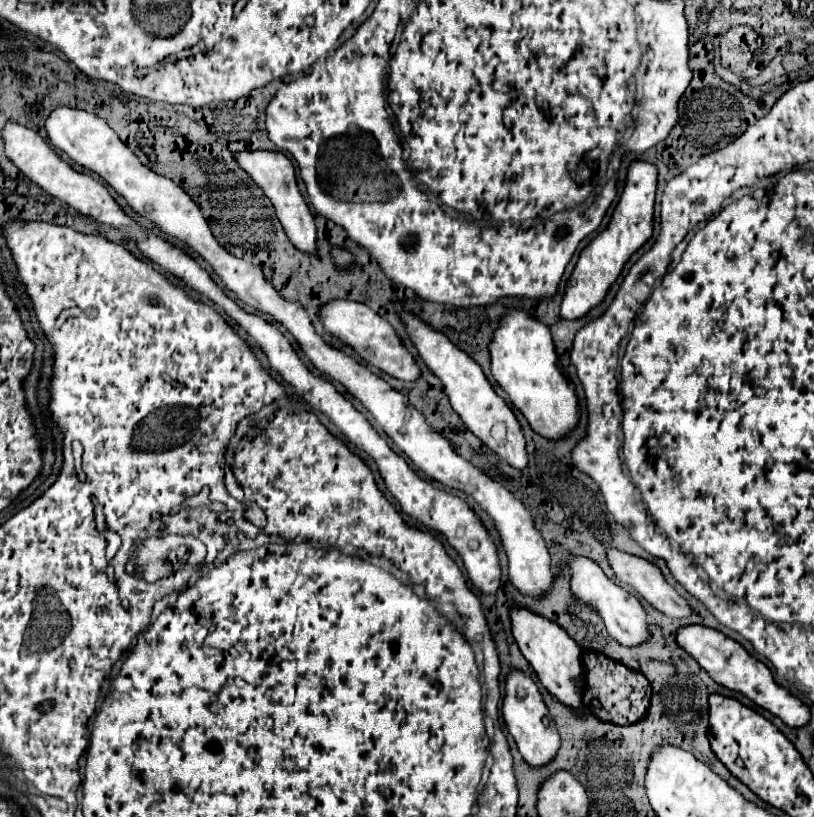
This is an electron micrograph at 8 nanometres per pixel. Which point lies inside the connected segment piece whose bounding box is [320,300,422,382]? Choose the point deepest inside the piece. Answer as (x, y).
(372, 337)

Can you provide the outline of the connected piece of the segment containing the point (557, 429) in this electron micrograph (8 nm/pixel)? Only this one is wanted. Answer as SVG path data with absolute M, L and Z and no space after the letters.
M510 310L490 342L492 374L506 390L512 404L526 416L532 430L548 440L566 438L580 422L576 388L560 370L560 360L548 326L530 318L522 310Z

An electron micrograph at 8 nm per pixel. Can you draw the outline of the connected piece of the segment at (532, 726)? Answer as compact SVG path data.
M520 670L510 672L510 676L506 678L506 698L502 704L502 714L506 720L506 728L512 734L514 742L528 766L540 768L554 760L554 756L560 748L560 734L542 700L542 694L538 692L538 686L534 684L534 680L530 676L526 676Z

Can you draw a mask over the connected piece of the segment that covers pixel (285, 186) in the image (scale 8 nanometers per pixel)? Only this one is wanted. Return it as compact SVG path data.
M238 152L236 160L254 178L254 182L262 188L262 192L272 200L272 204L276 208L276 216L282 222L290 242L306 254L316 254L316 240L318 238L316 238L314 216L312 216L308 204L304 202L300 190L296 188L292 162L282 152Z

